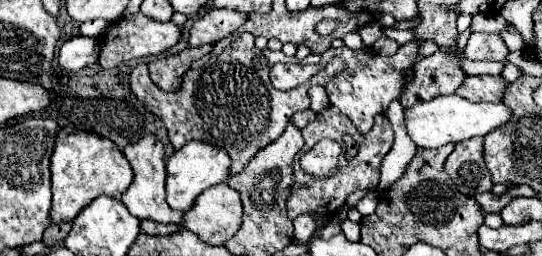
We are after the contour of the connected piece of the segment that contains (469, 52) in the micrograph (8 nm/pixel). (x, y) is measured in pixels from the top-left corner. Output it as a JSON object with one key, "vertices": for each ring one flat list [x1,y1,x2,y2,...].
{"vertices":[[471,33,463,57,473,61,505,61,507,45,499,35]]}

